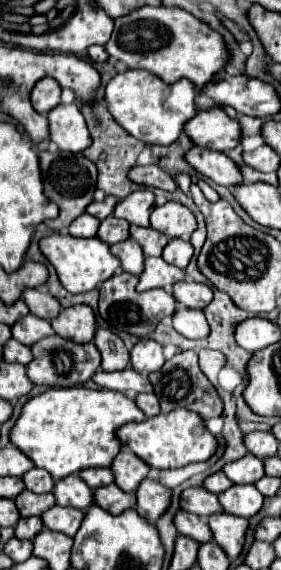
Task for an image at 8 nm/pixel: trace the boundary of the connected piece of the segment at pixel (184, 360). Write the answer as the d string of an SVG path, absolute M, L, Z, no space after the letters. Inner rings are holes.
M195 350L177 352L171 360L167 360L163 364L161 370L151 372L149 380L151 380L155 396L159 398L161 412L171 412L173 408L187 408L191 412L197 412L201 418L213 418L213 416L221 414L221 400L219 400L215 388L211 386L211 382L199 370Z

